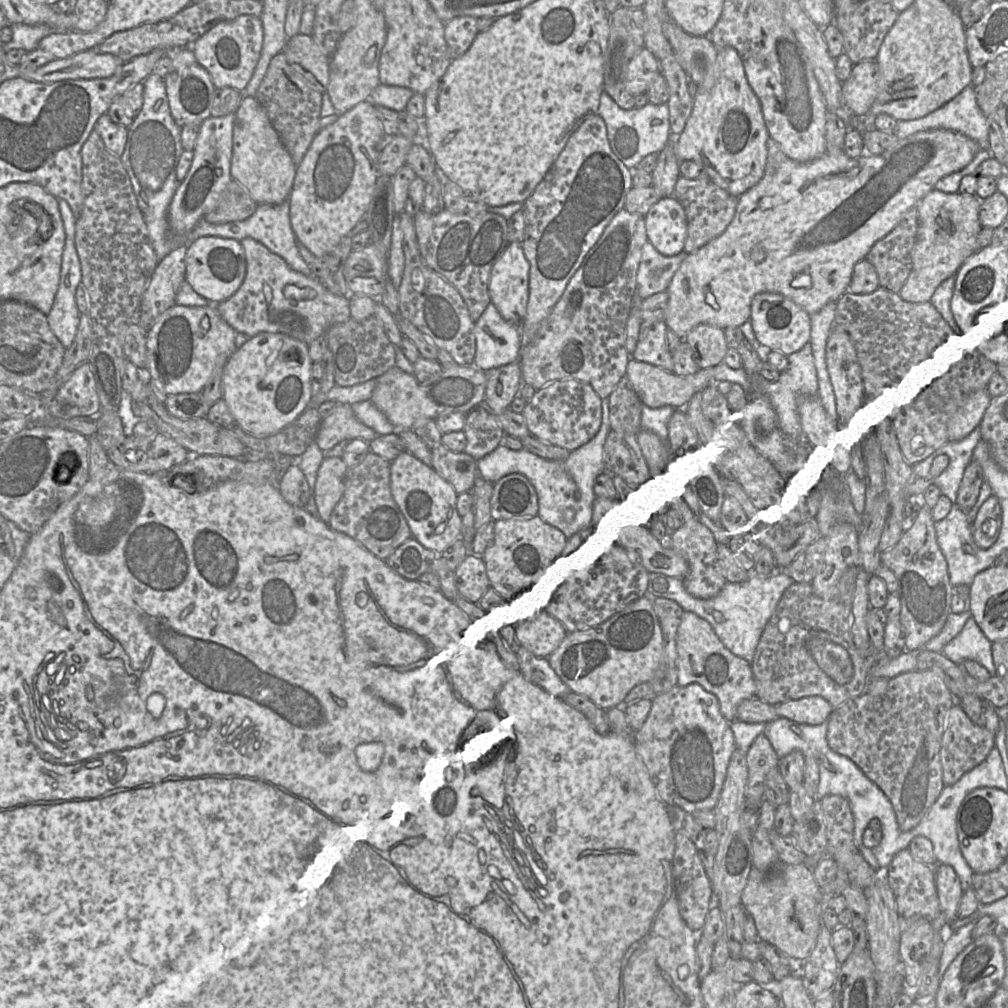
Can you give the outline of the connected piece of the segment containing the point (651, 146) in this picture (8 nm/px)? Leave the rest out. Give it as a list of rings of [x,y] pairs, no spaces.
[[[604,91],[600,96],[598,115],[607,128],[607,138],[614,155],[633,170],[649,154],[659,154],[671,141],[669,109],[667,103],[654,105],[650,102],[641,108],[625,110],[619,107]]]

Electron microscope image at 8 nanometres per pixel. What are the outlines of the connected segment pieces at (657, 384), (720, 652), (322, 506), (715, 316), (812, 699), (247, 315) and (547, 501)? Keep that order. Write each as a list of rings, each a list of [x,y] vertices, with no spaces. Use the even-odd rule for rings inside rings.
[[[630,357],[629,381],[640,397],[647,410],[659,410],[665,407],[675,409],[675,412],[692,414],[692,409],[701,409],[701,396],[710,389],[717,389],[719,382],[740,385],[748,394],[754,394],[753,383],[744,369],[734,370],[725,363],[700,369],[696,374],[679,376],[674,372],[666,372],[651,366],[644,366]]]
[[[684,611],[676,634],[677,671],[679,686],[690,683],[700,684],[714,694],[723,717],[732,722],[737,720],[738,705],[751,697],[756,697],[756,686],[751,663],[734,655],[719,640],[711,625],[693,612]]]
[[[325,457],[320,465],[313,490],[321,519],[329,523],[331,513],[344,493],[344,477],[348,466],[342,457]]]
[[[935,129],[920,131],[905,139],[899,139],[894,146],[887,149],[881,155],[873,156],[864,153],[862,156],[853,159],[849,158],[843,149],[828,147],[828,150],[822,157],[807,163],[800,163],[788,158],[780,146],[769,137],[767,140],[767,162],[762,179],[739,197],[735,216],[727,229],[719,237],[695,253],[689,254],[674,275],[666,292],[669,297],[667,327],[683,341],[699,325],[712,325],[723,330],[740,328],[745,323],[751,322],[752,301],[756,295],[761,293],[775,293],[789,298],[803,308],[810,316],[819,312],[826,304],[837,302],[848,291],[855,265],[866,258],[874,244],[888,235],[911,208],[917,207],[919,202],[935,189],[935,185],[939,180],[963,170],[972,162],[980,150],[981,148],[977,142],[961,133],[945,129]],[[804,273],[810,276],[811,286],[809,288],[793,288],[791,283],[794,278]]]
[[[807,696],[774,705],[778,717],[788,718],[800,724],[819,725],[826,721],[832,705],[821,696]]]
[[[244,238],[240,241],[246,259],[246,275],[239,289],[227,300],[222,301],[216,307],[219,315],[236,331],[253,337],[261,332],[282,333],[305,342],[312,343],[319,337],[325,337],[326,332],[333,325],[343,323],[351,318],[349,296],[336,295],[330,292],[323,283],[314,276],[306,276],[289,267],[286,261],[272,253],[262,243]],[[287,285],[295,285],[299,288],[312,288],[317,296],[312,300],[292,300],[284,296],[284,288]]]
[[[605,406],[606,424],[598,437],[578,453],[569,453],[564,461],[543,459],[525,449],[512,450],[500,444],[495,450],[477,461],[478,477],[495,484],[502,477],[523,474],[533,485],[538,497],[538,516],[559,529],[569,540],[578,533],[594,529],[595,506],[599,501],[598,481],[608,472],[605,444],[613,433],[613,407]]]

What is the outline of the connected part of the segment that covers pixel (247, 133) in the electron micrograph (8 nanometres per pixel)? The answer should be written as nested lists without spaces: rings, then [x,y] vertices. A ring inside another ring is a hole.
[[[245,97],[236,112],[233,127],[230,167],[232,179],[244,187],[258,205],[279,205],[289,199],[297,167],[274,129],[265,108],[255,97]]]

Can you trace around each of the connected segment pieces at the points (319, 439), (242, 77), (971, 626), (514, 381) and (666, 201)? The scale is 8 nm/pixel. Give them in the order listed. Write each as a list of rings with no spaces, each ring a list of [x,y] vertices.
[[[337,403],[337,405],[331,410],[331,413],[322,419],[315,442],[322,451],[328,451],[340,441],[345,439],[353,440],[356,438],[361,438],[370,443],[377,436],[378,434],[373,429],[361,423],[357,419],[350,404]]]
[[[240,15],[235,19],[219,22],[186,49],[194,51],[197,61],[209,72],[216,88],[230,87],[243,91],[259,61],[263,38],[263,24],[260,18]]]
[[[973,616],[967,620],[961,632],[944,646],[941,653],[956,664],[962,664],[966,660],[976,661],[985,667],[992,677],[996,675],[992,657],[992,642],[982,632]]]
[[[519,361],[487,370],[486,378],[484,405],[492,413],[501,413],[509,408],[523,384]]]
[[[672,195],[662,197],[645,216],[648,242],[663,256],[684,251],[688,221],[681,203]]]

